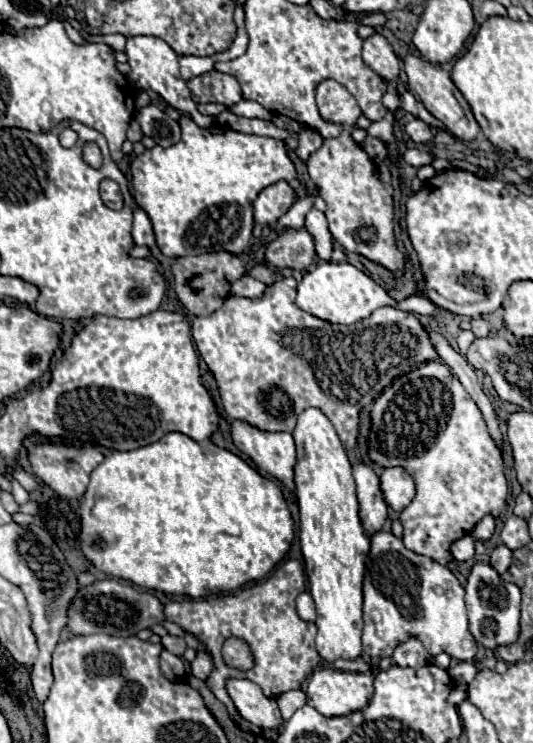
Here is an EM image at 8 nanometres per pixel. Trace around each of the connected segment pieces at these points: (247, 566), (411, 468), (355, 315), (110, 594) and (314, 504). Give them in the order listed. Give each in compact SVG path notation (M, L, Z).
M168 432L158 442L148 444L138 450L108 454L104 458L104 462L90 474L90 484L88 484L88 492L82 498L80 516L82 516L82 534L80 534L82 552L98 570L102 570L114 578L128 580L142 588L160 590L164 594L184 594L184 596L192 596L192 598L208 598L208 596L214 596L220 592L232 592L232 590L242 588L248 582L262 580L286 556L286 552L290 550L290 544L294 540L294 520L292 520L290 508L286 504L286 498L274 480L260 476L240 456L212 444L210 440L194 442L192 438L188 438L180 432Z
M428 360L416 370L398 376L376 398L370 416L372 430L368 438L368 456L380 466L406 468L416 482L416 498L400 512L400 522L404 526L404 546L416 554L434 558L440 564L448 564L452 560L448 550L450 544L470 534L484 514L498 516L506 504L508 486L504 478L500 446L496 446L496 440L488 434L488 426L476 402L440 360Z
M324 262L320 266L316 266L314 270L306 272L302 282L298 284L298 296L296 296L296 306L320 320L332 322L332 324L356 324L364 318L368 318L376 308L380 306L394 306L400 310L408 310L408 312L416 312L416 314L424 314L424 316L436 316L436 306L422 296L410 296L402 302L394 302L384 288L380 288L372 278L368 278L364 272L360 272L358 268L354 268L352 264L346 262Z
M98 580L90 586L78 590L76 598L68 610L70 622L68 628L72 634L112 634L112 636L136 636L142 628L152 628L156 624L164 624L164 606L162 602L150 594L132 588L132 584L118 580Z
M306 408L298 416L298 424L292 432L296 442L296 466L294 466L294 486L300 508L300 546L306 562L306 574L310 582L310 594L316 602L316 650L322 660L334 662L336 658L356 658L362 654L362 578L364 560L370 550L370 538L364 534L364 526L358 516L356 484L352 478L352 468L346 450L336 434L332 422L318 408Z

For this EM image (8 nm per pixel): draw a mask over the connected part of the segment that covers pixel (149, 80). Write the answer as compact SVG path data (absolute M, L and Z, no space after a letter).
M132 36L126 42L126 54L128 54L128 64L132 68L130 80L134 82L134 86L138 86L140 90L158 92L168 102L168 106L172 106L172 108L180 110L182 114L190 116L200 128L210 128L214 124L214 118L202 116L198 112L198 106L192 100L192 94L190 94L190 90L186 86L186 80L178 72L178 54L162 38L156 38L156 36Z

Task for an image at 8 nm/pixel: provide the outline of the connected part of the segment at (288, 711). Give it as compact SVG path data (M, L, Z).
M288 690L286 694L278 696L278 708L280 708L280 714L284 718L284 722L300 708L306 704L306 694L302 690Z

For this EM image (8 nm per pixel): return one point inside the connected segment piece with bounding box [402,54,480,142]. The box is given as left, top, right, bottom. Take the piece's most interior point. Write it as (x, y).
(432, 85)

